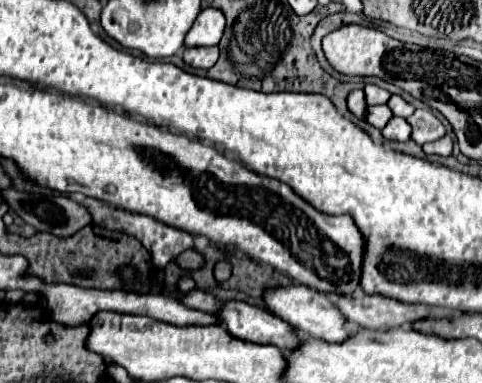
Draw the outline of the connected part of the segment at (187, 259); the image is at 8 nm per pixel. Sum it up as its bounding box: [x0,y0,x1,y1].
[177,249,205,271]

